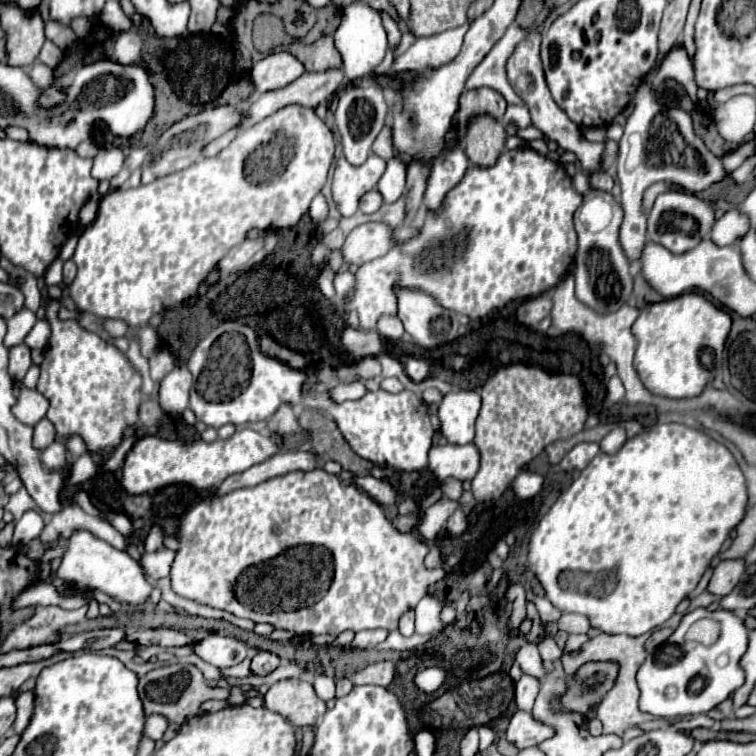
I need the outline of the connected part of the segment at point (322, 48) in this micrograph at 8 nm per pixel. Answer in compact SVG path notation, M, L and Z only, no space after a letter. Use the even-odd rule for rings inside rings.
M321 36L321 40L313 44L293 44L293 46L283 46L285 52L293 54L297 60L303 62L307 72L321 72L329 68L339 68L341 66L341 54L337 52L333 44L333 36Z

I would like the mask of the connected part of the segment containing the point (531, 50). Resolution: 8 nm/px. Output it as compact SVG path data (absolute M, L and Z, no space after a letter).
M543 22L537 24L537 28L533 28L529 32L529 36L525 38L525 42L521 42L517 46L517 50L511 54L509 62L507 62L507 78L513 86L513 90L523 98L523 102L527 104L529 112L531 112L531 122L535 128L539 128L549 140L555 140L563 150L569 150L569 152L575 152L583 170L587 172L597 172L601 170L599 168L599 156L603 152L603 144L601 142L589 142L589 140L583 140L579 136L579 130L577 126L569 120L569 116L553 102L551 94L549 94L549 88L547 88L547 82L545 82L545 72L541 70L541 56L539 56L539 44L541 44L541 32L543 30Z

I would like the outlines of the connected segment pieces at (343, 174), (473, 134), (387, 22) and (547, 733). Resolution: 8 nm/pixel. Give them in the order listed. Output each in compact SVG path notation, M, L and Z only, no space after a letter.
M371 154L361 166L351 166L343 156L337 160L331 192L335 206L343 216L353 216L359 210L361 196L377 186L385 166L387 162L377 154Z
M477 114L463 136L465 152L471 164L491 166L495 164L499 152L505 148L505 126L489 114Z
M379 12L379 14L381 14L381 20L383 20L383 26L385 26L385 32L389 36L389 44L391 46L399 44L399 26L397 26L397 22L387 12Z
M517 710L511 716L511 722L505 730L505 738L511 744L515 744L519 750L529 748L529 746L537 746L551 736L553 736L551 726L545 726L545 724L533 720L533 716L529 712L521 712L521 710Z

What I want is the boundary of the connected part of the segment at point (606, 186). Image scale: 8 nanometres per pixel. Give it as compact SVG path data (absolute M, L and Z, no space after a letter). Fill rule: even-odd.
M597 172L588 175L589 183L593 188L611 192L614 186L614 179L607 172Z

